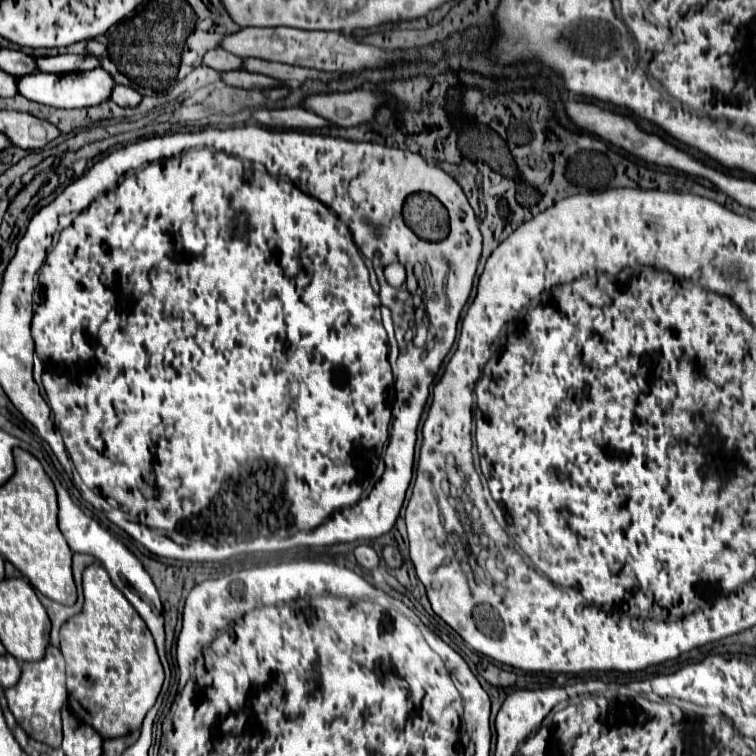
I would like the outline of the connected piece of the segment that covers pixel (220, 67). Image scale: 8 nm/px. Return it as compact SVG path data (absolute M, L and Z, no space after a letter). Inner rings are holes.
M215 48L215 50L209 50L203 56L203 64L217 70L217 72L227 72L227 70L239 70L241 68L241 58L229 54L221 48Z

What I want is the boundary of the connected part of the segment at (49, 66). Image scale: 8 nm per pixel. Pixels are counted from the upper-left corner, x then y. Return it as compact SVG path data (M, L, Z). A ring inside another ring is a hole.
M59 54L53 58L37 58L35 60L39 72L79 72L79 70L93 70L99 66L97 58L93 56L73 56L73 54Z

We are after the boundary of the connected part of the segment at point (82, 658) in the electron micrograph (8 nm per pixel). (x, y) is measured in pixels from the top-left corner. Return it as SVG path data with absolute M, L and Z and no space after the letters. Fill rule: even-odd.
M101 564L85 568L83 596L83 610L61 626L69 708L103 738L127 736L141 728L145 714L155 704L163 686L163 666L149 628L127 598L113 586Z

